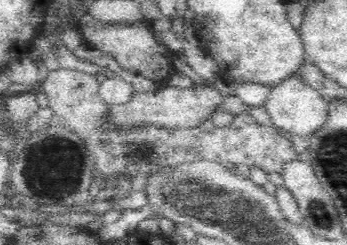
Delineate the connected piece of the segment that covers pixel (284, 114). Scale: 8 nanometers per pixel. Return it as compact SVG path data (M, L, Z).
M293 75L272 86L264 101L265 111L275 128L281 131L308 137L326 120L326 102L321 94Z

